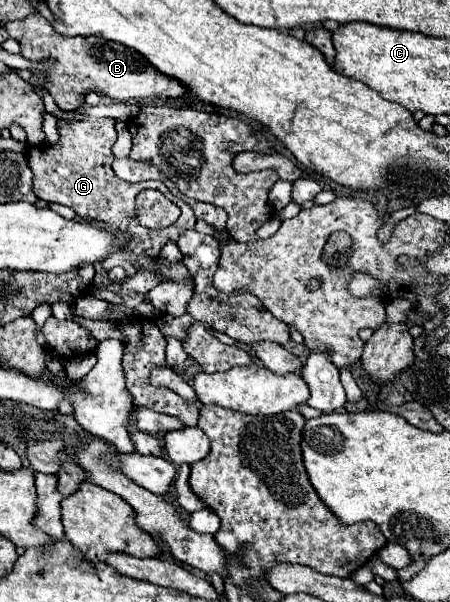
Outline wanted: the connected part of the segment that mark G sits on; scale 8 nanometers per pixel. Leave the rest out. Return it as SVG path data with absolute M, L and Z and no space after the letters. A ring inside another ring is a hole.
M105 117L105 119L85 119L85 121L75 121L75 123L63 123L59 127L59 141L55 145L43 143L39 147L29 147L27 161L35 169L33 193L37 195L37 199L45 199L47 203L67 205L85 221L99 221L103 225L109 225L111 229L121 231L123 235L129 237L127 247L131 247L135 255L157 255L163 245L167 245L169 241L177 241L181 231L185 229L195 229L199 233L219 239L217 231L211 225L203 227L201 221L193 215L191 207L183 199L171 195L169 189L161 181L145 181L145 183L121 181L111 169L111 163L115 159L111 153L111 147L115 139L117 139L117 133L115 133L113 119ZM143 189L157 189L169 201L173 201L181 209L179 221L161 231L141 227L137 221L137 211L135 211L135 197Z

